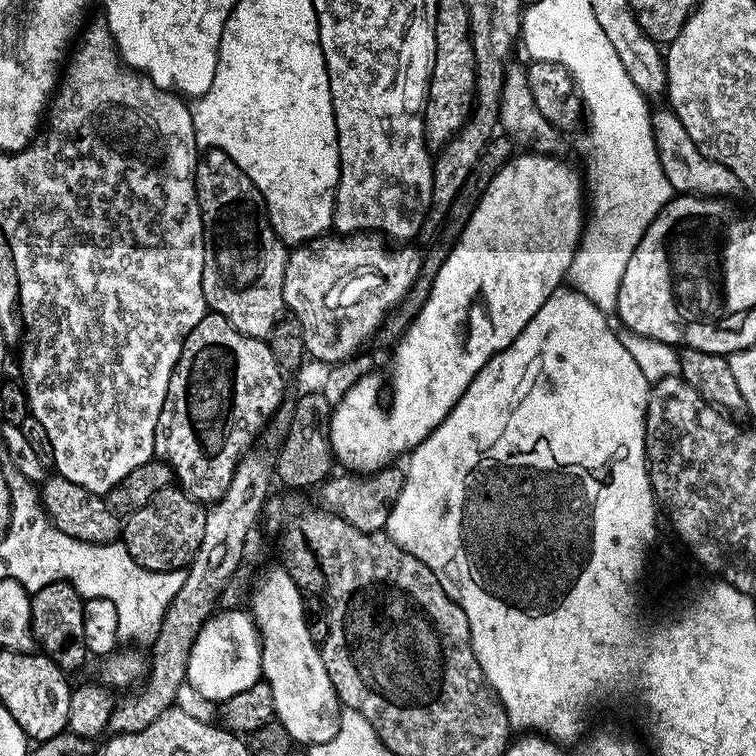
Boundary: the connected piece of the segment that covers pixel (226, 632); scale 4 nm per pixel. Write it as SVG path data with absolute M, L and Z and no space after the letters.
M220 610L209 618L198 630L198 638L194 638L194 646L190 650L188 663L187 687L193 688L200 696L208 700L221 702L234 694L247 690L262 680L260 671L260 633L256 631L256 622L244 610Z

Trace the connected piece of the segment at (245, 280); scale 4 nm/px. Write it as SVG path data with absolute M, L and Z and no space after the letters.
M209 148L196 161L196 197L204 227L204 269L202 270L202 294L204 303L211 311L218 313L234 330L259 340L272 333L274 326L285 315L284 275L289 249L272 229L268 210L264 207L262 194L246 178L246 174L226 154L217 148Z

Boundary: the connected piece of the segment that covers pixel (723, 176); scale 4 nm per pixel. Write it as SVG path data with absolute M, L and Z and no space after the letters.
M671 107L656 108L652 113L652 129L654 130L654 142L658 150L658 158L662 162L662 170L666 170L666 178L670 182L673 193L695 194L698 196L719 196L721 198L732 198L735 192L741 191L738 178L726 166L704 156L702 150L686 134L686 126L676 117Z

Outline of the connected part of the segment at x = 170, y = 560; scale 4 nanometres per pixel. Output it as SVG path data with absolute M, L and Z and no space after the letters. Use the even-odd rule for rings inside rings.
M171 486L154 494L145 506L127 517L122 524L122 543L142 566L151 572L173 572L179 568L187 569L198 546L202 546L202 533L206 530L208 517L205 505L192 500L181 492L179 487Z

